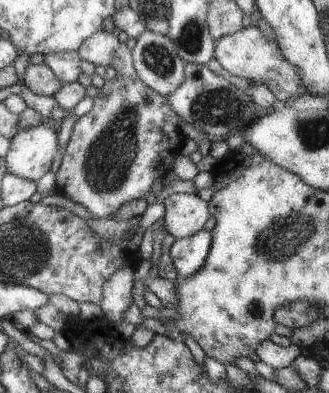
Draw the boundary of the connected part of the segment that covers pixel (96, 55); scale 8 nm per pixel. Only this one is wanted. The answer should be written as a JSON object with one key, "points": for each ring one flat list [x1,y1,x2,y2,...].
{"points":[[106,31,86,39,77,50,81,60,88,60,95,65,112,66,118,76,136,81,138,76,133,65,133,54,126,43,120,42,117,33]]}

